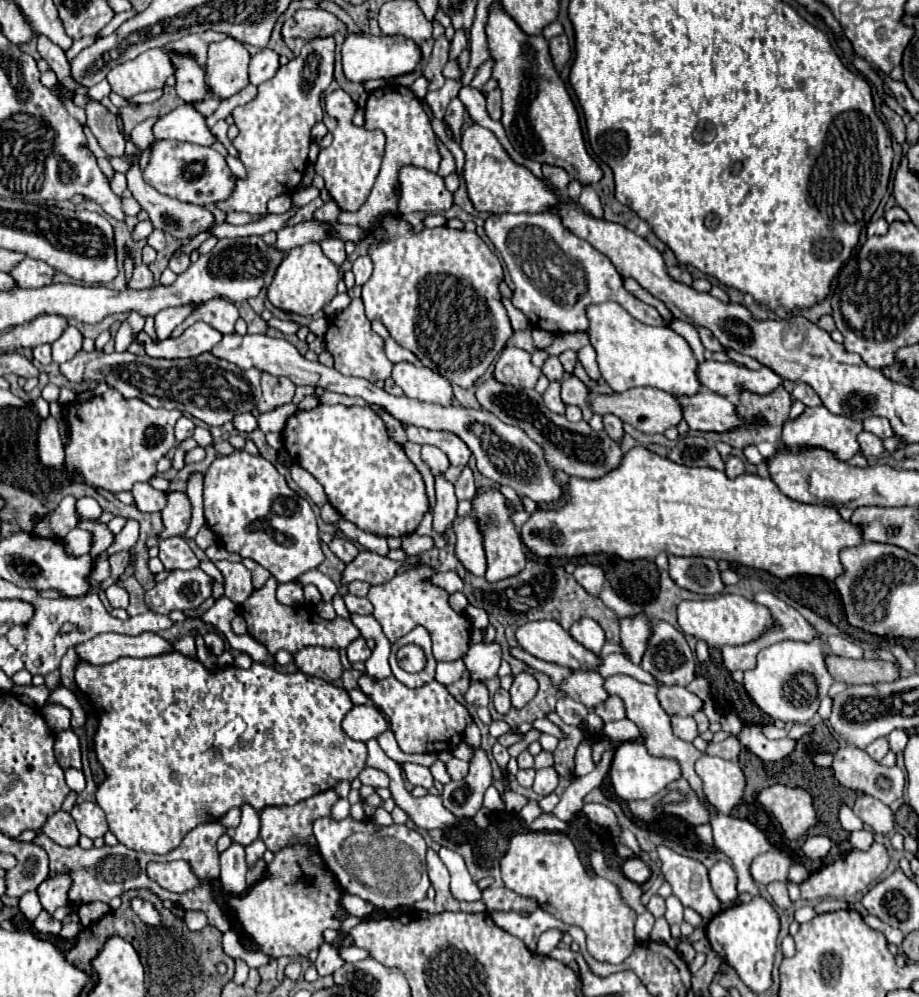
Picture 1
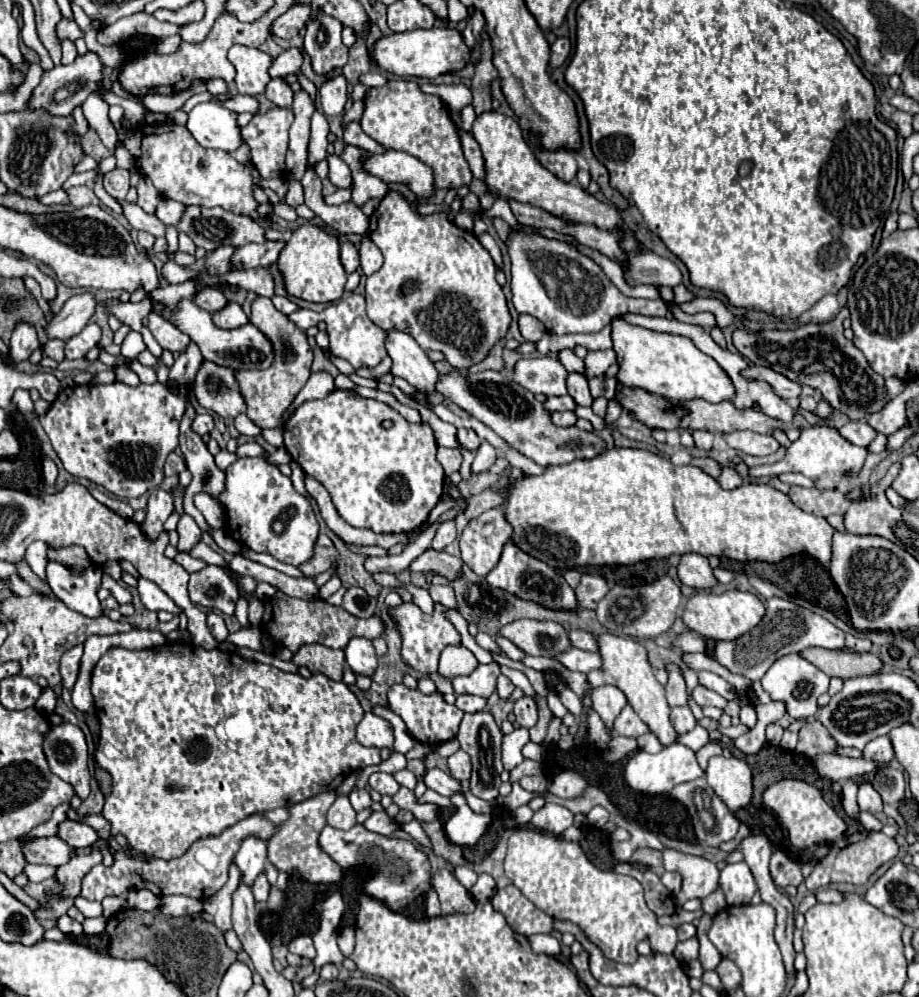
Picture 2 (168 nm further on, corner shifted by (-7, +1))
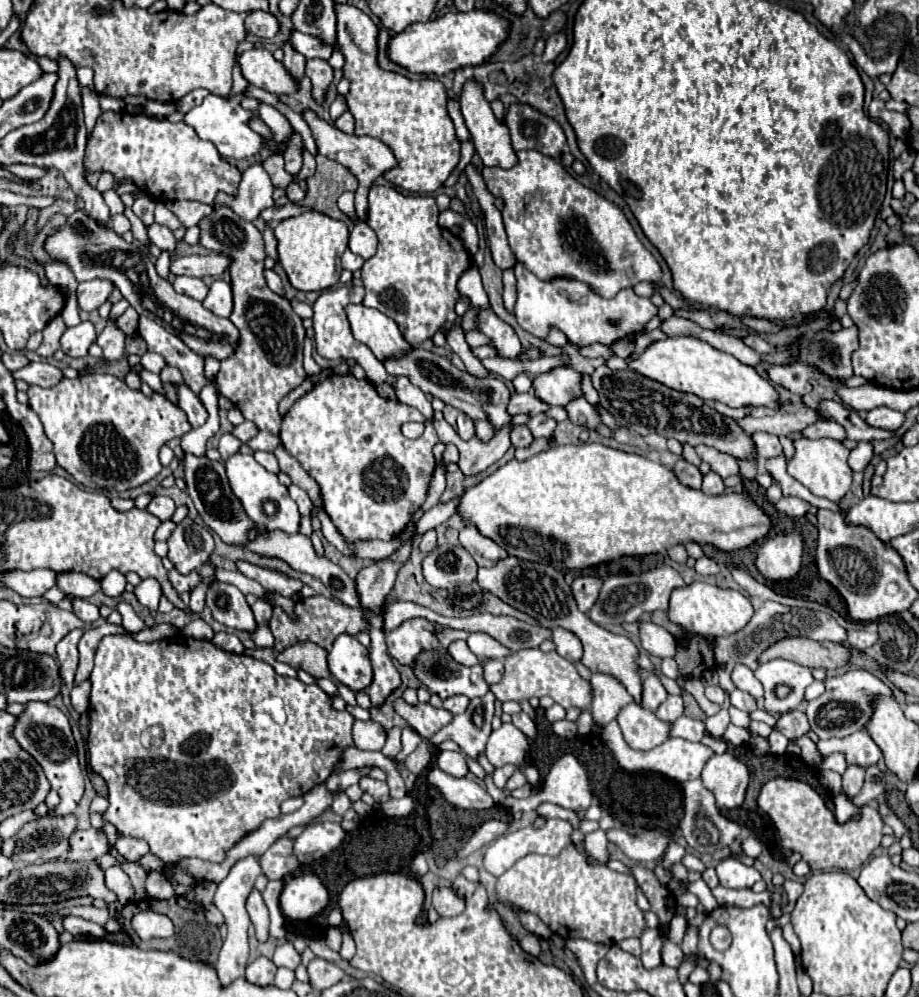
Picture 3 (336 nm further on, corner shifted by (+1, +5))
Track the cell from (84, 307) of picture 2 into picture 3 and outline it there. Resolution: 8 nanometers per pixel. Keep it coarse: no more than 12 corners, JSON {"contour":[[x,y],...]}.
{"contour":[[84,281],[76,289],[78,307],[94,311],[108,299],[112,285]]}

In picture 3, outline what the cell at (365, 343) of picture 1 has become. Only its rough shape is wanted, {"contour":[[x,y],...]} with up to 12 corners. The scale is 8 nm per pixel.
{"contour":[[364,287],[324,291],[314,303],[316,349],[326,359],[354,359],[370,383],[388,373],[354,339],[346,305]]}

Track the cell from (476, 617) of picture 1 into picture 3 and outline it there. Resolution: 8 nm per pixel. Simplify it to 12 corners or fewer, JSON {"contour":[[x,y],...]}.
{"contour":[[594,673],[590,709],[596,733],[632,701],[620,681]]}

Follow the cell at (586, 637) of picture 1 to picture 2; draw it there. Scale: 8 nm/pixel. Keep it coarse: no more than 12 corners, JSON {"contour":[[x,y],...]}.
{"contour":[[570,631],[570,645],[598,651],[596,637],[588,631]]}

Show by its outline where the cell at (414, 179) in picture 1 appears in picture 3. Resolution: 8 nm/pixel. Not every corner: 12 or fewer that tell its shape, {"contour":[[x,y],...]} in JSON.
{"contour":[[312,111],[304,119],[318,153],[358,179],[356,215],[368,215],[368,189],[398,167],[380,139],[346,135]]}

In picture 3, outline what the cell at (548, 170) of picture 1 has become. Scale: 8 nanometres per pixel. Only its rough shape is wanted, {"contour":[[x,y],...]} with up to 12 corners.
{"contour":[[512,105],[504,121],[514,151],[560,161],[566,137],[554,119]]}

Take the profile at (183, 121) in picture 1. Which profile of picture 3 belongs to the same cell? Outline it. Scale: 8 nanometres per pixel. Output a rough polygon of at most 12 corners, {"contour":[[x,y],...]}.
{"contour":[[208,95],[184,115],[224,159],[264,145],[236,97]]}

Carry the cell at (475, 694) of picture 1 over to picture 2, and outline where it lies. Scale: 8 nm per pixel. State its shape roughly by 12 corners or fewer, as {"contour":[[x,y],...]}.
{"contour":[[458,695],[456,707],[476,713],[486,707],[486,699]]}

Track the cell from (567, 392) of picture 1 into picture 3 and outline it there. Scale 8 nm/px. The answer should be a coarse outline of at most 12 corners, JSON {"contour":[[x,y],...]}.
{"contour":[[514,393],[508,405],[512,415],[534,417],[550,405],[532,393]]}

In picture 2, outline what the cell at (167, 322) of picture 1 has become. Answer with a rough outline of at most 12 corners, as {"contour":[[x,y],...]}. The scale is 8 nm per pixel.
{"contour":[[158,313],[148,315],[148,329],[162,349],[182,353],[190,337]]}

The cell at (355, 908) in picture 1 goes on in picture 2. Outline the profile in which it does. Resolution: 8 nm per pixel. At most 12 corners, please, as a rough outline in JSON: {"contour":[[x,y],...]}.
{"contour":[[326,791],[290,807],[268,841],[268,861],[310,883],[338,883],[342,869],[318,847]]}

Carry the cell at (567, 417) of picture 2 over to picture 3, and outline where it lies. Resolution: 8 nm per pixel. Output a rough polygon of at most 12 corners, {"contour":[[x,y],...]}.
{"contour":[[546,413],[528,421],[534,437],[552,437],[558,423]]}

